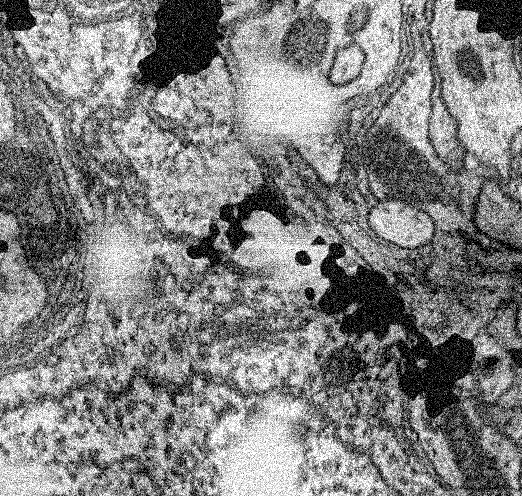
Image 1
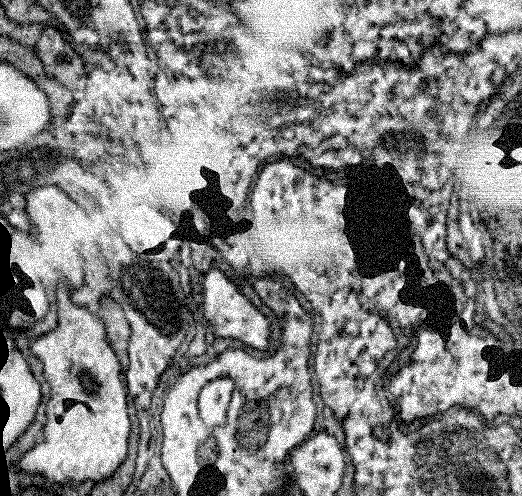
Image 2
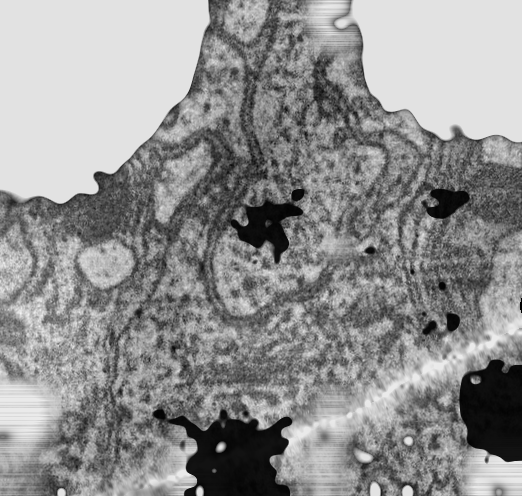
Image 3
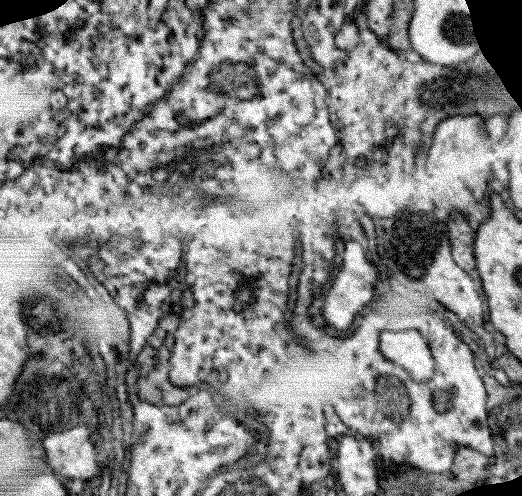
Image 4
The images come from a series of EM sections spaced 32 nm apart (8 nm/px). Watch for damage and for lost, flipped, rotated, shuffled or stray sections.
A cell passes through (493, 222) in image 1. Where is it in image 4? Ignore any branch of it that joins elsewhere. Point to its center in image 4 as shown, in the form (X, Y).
(457, 151)

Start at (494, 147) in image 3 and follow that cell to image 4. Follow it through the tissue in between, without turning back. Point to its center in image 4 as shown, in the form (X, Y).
(71, 453)

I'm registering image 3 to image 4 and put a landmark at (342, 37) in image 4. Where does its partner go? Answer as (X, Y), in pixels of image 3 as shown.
(78, 427)

